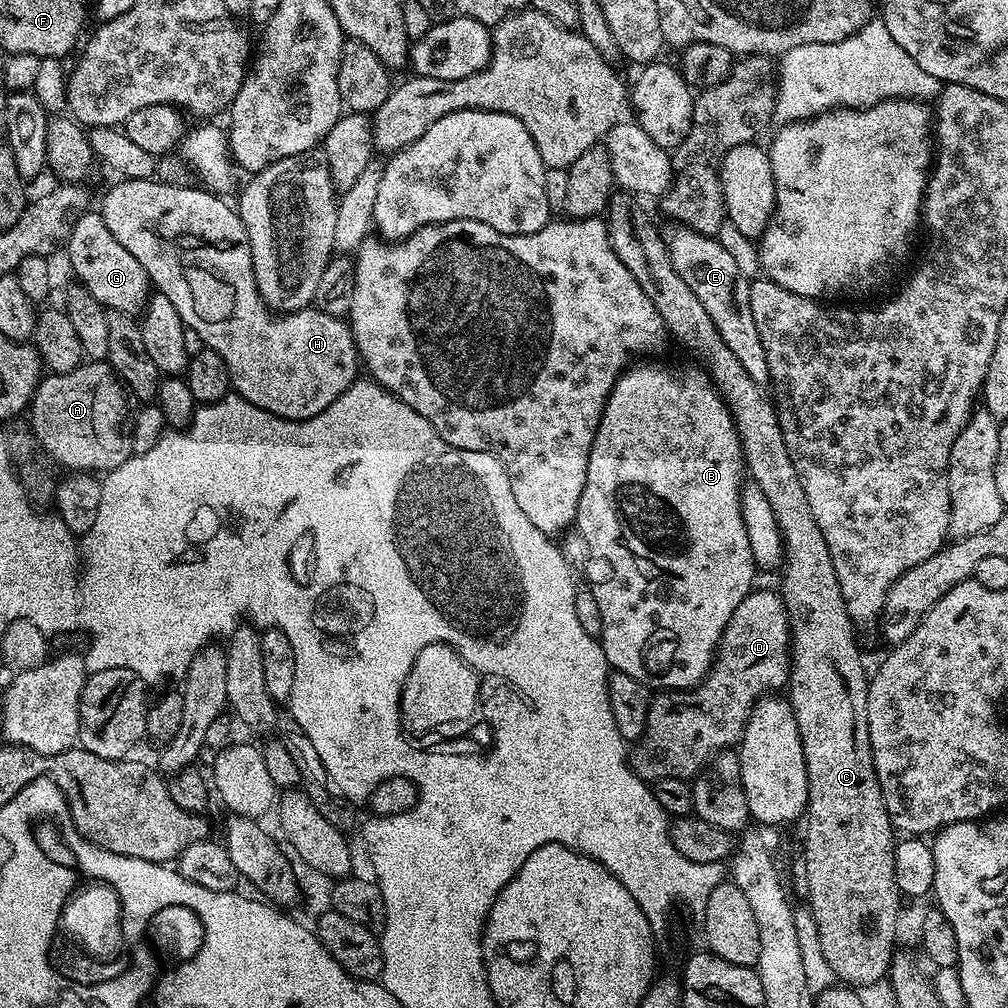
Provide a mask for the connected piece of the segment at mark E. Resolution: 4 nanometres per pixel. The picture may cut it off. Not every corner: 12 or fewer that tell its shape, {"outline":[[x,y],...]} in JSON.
{"outline":[[666,236],[678,278],[761,386],[769,379],[749,277],[716,236]]}

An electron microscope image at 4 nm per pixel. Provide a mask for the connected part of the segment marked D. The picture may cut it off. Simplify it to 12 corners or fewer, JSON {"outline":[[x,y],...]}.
{"outline":[[779,591],[738,602],[704,681],[651,697],[630,763],[691,781],[781,691]]}

